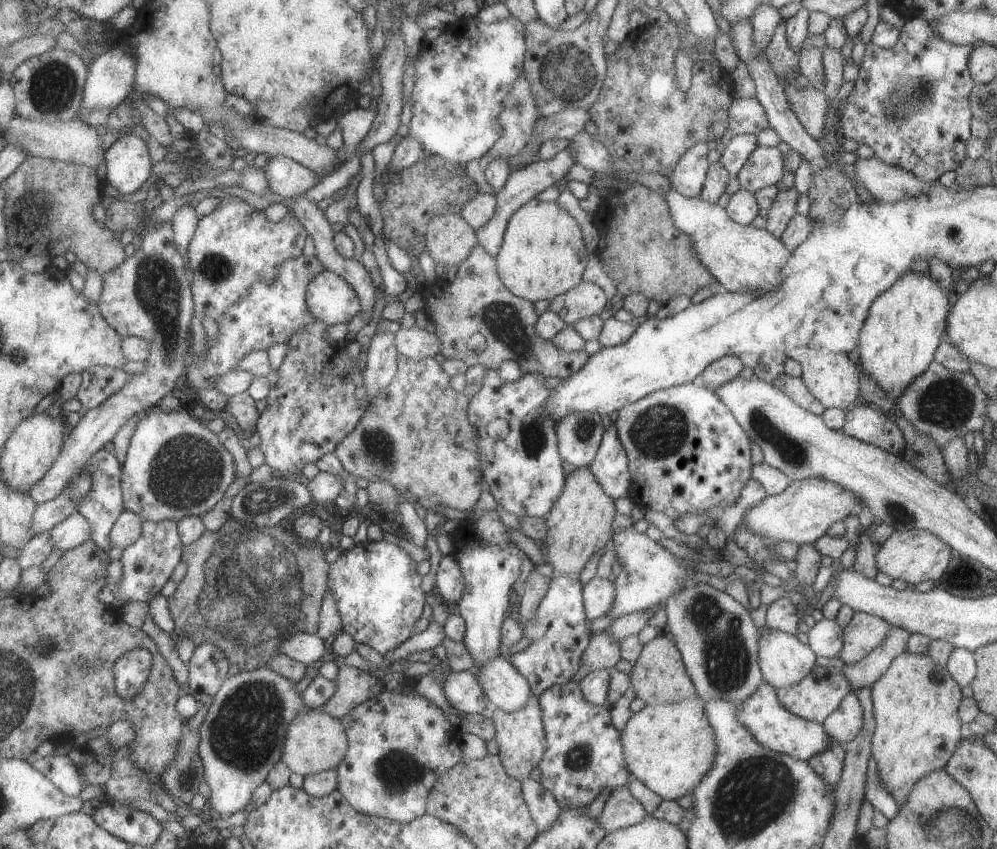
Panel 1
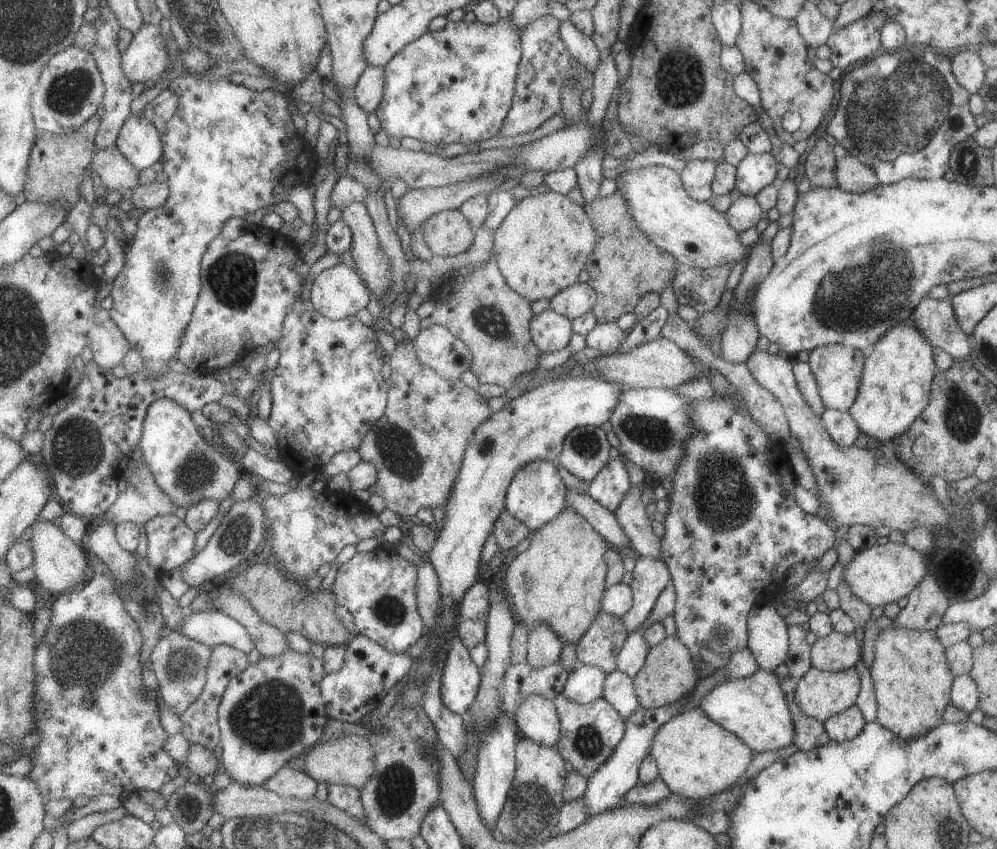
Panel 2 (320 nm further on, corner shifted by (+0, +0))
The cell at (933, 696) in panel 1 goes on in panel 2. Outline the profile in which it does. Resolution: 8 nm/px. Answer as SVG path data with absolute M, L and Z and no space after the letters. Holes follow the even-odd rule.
M889 625L879 630L873 645L874 657L868 668L876 698L876 721L899 738L909 739L924 735L931 727L942 722L946 704L950 703L951 674L944 646L939 642L934 630L920 631Z

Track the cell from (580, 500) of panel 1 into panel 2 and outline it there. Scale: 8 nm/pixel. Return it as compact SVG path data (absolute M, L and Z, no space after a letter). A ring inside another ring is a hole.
M572 507L534 531L529 546L508 565L505 592L511 610L531 631L543 623L562 642L575 645L600 613L606 579L605 541Z

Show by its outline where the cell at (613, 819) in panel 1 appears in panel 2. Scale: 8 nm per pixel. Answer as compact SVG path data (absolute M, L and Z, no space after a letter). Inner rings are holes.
M617 669L605 675L602 697L615 708L623 720L639 706L632 678Z

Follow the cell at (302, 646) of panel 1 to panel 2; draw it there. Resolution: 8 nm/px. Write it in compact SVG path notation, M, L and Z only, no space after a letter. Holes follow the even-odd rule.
M217 609L188 612L181 625L180 633L210 647L231 645L244 650L247 654L256 648L248 628Z

